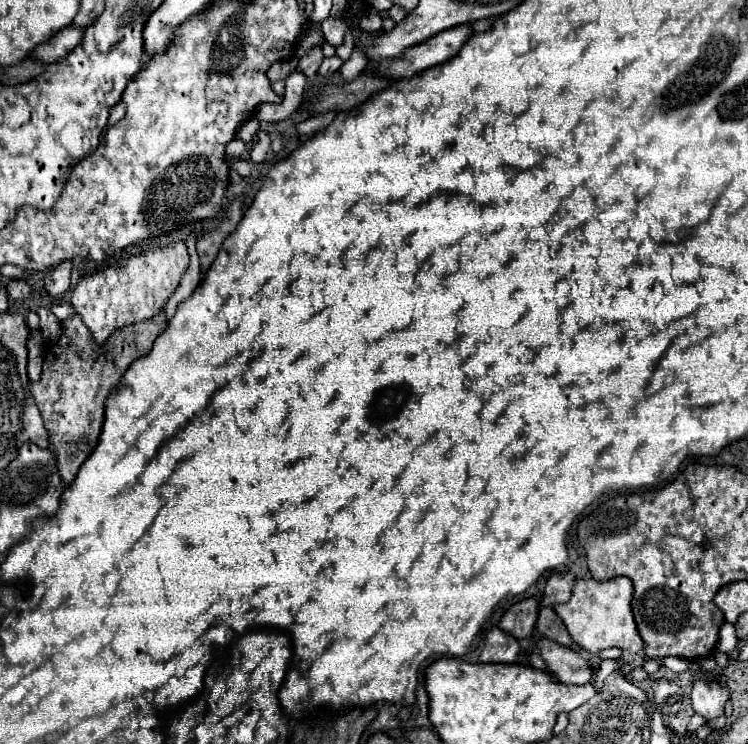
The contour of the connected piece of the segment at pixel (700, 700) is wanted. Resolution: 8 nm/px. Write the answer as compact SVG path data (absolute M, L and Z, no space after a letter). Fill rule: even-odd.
M700 679L694 683L690 697L694 711L710 721L724 715L724 703L730 697L730 689L718 679Z

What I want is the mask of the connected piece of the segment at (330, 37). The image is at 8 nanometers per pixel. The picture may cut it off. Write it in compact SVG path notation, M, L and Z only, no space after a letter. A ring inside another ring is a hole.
M326 17L322 21L322 33L324 39L332 45L340 45L344 39L344 19L334 19L334 17Z

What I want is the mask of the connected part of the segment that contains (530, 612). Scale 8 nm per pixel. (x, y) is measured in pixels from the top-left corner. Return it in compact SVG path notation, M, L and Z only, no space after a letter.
M534 597L512 605L500 619L500 623L498 623L500 629L516 639L532 637L532 631L536 627L536 619L538 619L538 605L540 605L540 601Z

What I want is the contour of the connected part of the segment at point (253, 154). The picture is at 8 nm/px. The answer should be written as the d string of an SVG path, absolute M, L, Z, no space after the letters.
M260 131L258 137L260 137L260 141L258 141L258 143L252 147L252 151L250 151L250 161L252 161L252 163L262 163L264 157L266 157L266 153L268 153L268 149L270 149L268 135L266 135L264 131Z

